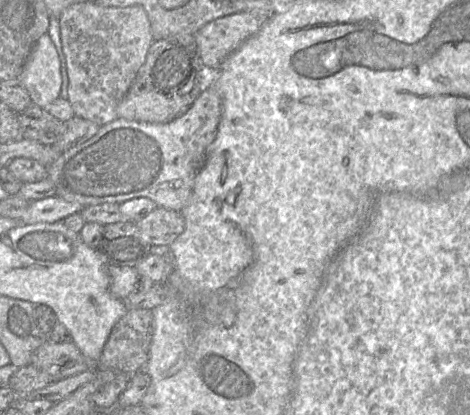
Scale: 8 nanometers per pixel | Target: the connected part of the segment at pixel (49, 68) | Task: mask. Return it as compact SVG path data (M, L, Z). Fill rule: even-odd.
M45 33L34 45L19 75L32 103L44 108L60 97L60 66L57 50Z

